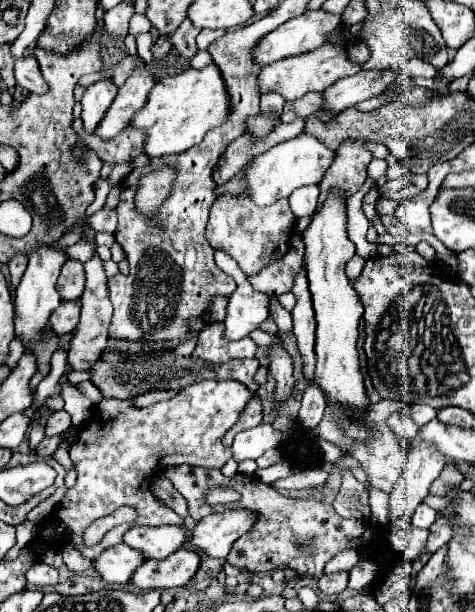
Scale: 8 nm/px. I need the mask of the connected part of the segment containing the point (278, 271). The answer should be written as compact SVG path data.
M295 233L290 241L289 254L283 260L277 260L275 264L269 264L251 286L259 292L281 296L285 292L291 292L295 276L303 270L303 240L300 234Z

